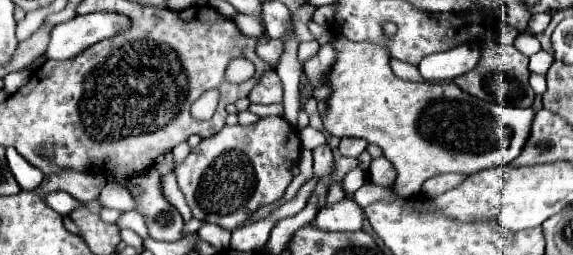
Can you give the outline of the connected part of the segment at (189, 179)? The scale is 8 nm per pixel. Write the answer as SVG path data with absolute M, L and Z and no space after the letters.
M280 116L260 118L250 126L224 126L216 136L202 140L200 146L190 152L180 166L176 166L178 186L186 196L186 202L192 208L194 216L204 216L206 222L214 222L226 230L236 230L248 222L256 210L274 204L284 196L290 182L294 180L292 168L300 160L300 148L302 142L296 134L296 128Z

